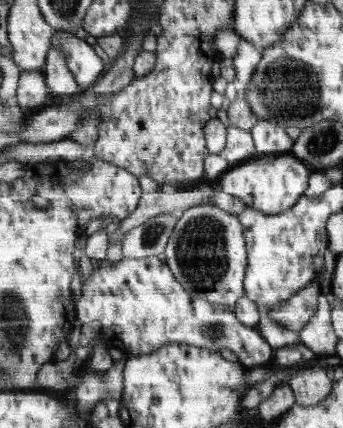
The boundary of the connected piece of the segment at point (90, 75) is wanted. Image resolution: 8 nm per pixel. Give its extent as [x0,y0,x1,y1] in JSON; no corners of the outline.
[57,32,110,89]

